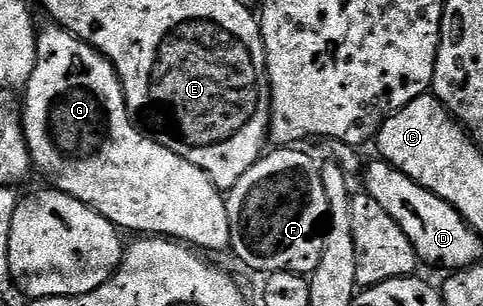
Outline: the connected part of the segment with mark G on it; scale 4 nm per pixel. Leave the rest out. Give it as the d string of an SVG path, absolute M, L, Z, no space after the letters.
M59 27L51 28L46 30L45 33L43 30L39 34L36 66L30 75L26 88L23 90L23 93L25 92L24 101L22 97L24 137L28 140L28 150L32 155L32 162L35 168L37 170L41 169L48 176L47 184L59 191L59 193L70 195L74 199L81 201L82 204L96 210L121 231L133 229L136 235L155 235L175 239L181 243L187 243L200 251L209 249L212 253L220 253L223 249L227 250L231 246L232 240L230 239L230 219L228 218L228 202L225 194L209 179L206 171L194 167L194 163L186 163L186 159L182 159L182 155L174 155L174 151L159 145L139 125L133 122L132 116L130 116L126 107L124 88L120 82L120 76L116 73L111 61L105 59L97 49L90 47L82 39L78 39L75 35L68 32L68 30Z

